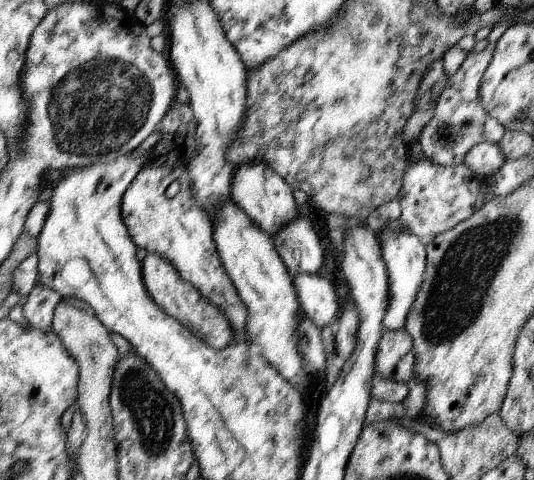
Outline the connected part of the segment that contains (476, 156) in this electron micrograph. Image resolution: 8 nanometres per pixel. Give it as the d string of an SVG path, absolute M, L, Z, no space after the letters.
M478 143L464 155L464 164L476 175L494 175L502 169L504 163L506 159L498 143Z

